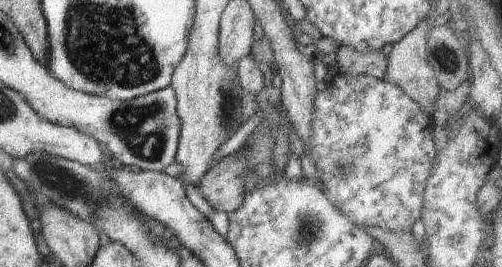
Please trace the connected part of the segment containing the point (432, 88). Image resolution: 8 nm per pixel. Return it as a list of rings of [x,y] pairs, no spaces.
[[[427,18],[421,20],[419,24],[406,34],[398,43],[392,47],[391,53],[386,57],[386,75],[384,80],[388,83],[400,86],[415,102],[421,105],[424,111],[433,116],[434,102],[440,91],[436,74],[428,63],[428,34],[429,24]]]

